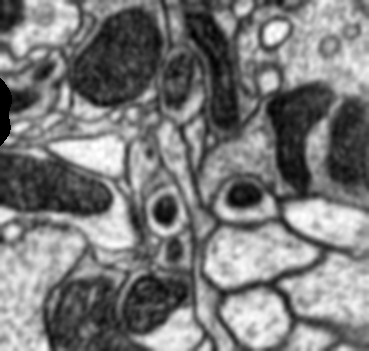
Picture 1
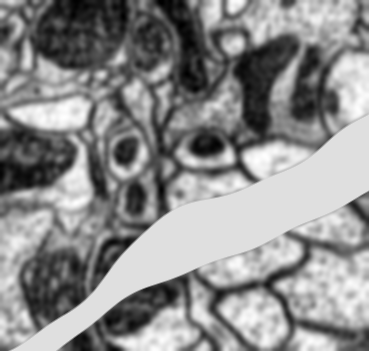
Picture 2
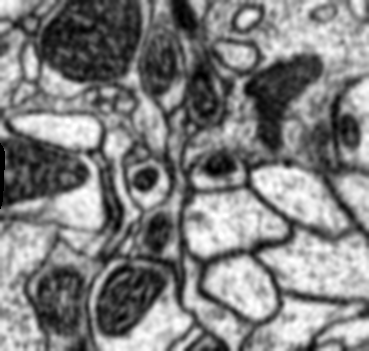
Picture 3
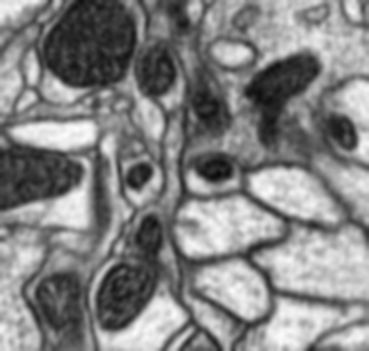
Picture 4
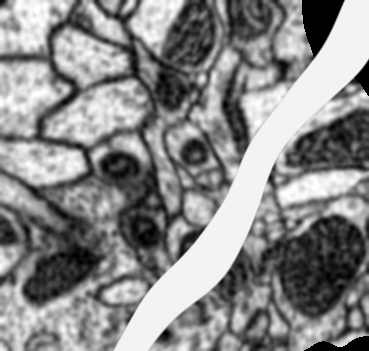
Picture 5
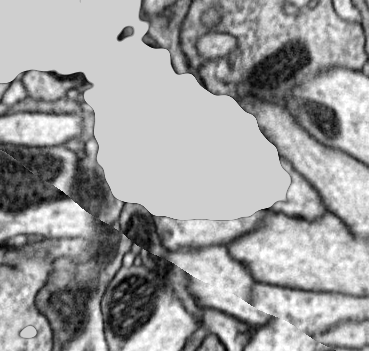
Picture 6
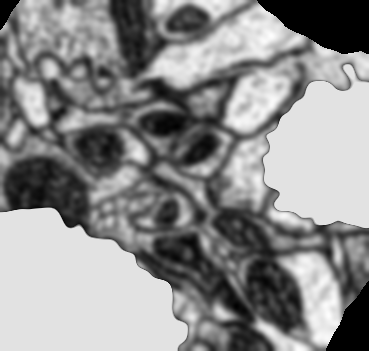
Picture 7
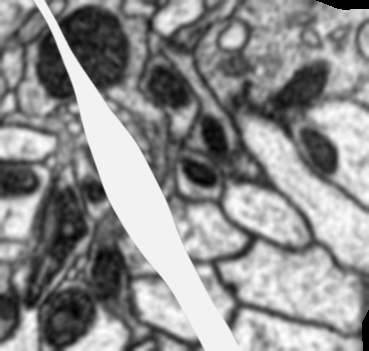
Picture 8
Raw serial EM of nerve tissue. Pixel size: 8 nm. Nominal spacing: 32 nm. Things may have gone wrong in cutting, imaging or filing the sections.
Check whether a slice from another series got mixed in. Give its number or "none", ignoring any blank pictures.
none

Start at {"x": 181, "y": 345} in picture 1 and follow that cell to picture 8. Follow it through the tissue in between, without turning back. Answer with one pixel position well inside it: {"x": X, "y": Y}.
{"x": 83, "y": 343}

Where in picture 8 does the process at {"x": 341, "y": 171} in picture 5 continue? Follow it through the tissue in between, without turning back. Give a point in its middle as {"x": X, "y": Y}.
{"x": 8, "y": 143}

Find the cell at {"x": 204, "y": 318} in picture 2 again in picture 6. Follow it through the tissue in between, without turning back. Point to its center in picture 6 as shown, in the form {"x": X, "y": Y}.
{"x": 233, "y": 335}

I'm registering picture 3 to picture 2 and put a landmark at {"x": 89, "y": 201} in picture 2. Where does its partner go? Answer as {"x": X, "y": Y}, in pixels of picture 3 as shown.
{"x": 107, "y": 224}

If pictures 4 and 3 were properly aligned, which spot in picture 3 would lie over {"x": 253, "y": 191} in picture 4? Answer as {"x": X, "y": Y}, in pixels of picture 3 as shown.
{"x": 252, "y": 185}

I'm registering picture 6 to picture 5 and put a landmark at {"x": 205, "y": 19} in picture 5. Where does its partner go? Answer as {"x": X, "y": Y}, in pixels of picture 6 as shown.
{"x": 116, "y": 317}

